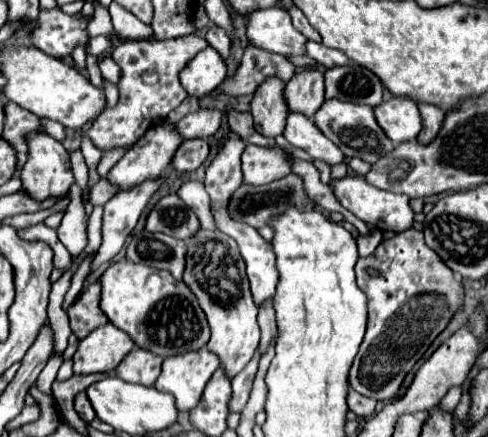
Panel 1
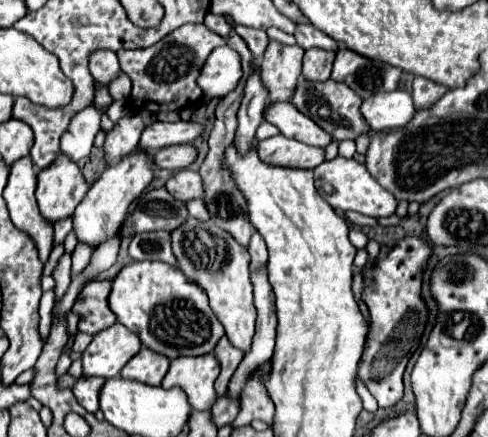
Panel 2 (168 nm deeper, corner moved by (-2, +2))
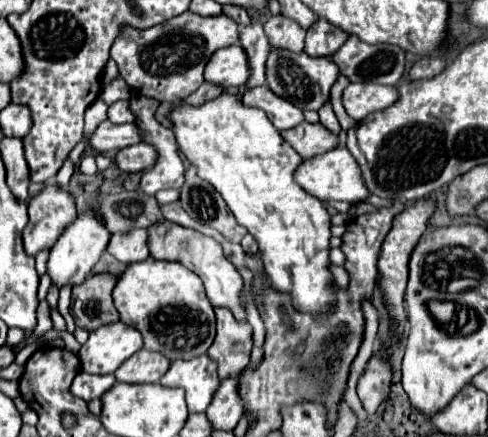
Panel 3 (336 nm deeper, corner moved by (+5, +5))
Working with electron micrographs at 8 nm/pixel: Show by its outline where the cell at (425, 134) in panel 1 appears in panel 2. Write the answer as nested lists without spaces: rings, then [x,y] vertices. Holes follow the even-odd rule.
[[[416,77],[414,79],[414,105],[416,109],[432,109],[432,103],[436,103],[442,95],[446,93],[446,87],[444,85],[438,85],[438,83],[432,83],[432,81],[426,81],[424,77]]]

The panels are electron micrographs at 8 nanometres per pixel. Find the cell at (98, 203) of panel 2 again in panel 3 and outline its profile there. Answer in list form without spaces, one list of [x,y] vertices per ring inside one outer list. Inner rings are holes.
[[[89,210],[87,214],[81,214],[71,226],[67,226],[67,230],[59,238],[59,242],[49,252],[47,274],[51,278],[51,284],[57,286],[57,288],[81,284],[89,276],[91,268],[97,264],[107,242],[109,242],[109,230],[103,226],[99,216],[93,214],[93,210]]]

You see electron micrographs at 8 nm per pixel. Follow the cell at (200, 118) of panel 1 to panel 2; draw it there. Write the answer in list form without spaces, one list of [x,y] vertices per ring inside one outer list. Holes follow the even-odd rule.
[[[154,121],[142,131],[140,149],[146,151],[156,151],[168,145],[178,145],[178,143],[192,143],[196,137],[204,133],[204,125],[196,121],[176,121],[176,123],[162,123]]]

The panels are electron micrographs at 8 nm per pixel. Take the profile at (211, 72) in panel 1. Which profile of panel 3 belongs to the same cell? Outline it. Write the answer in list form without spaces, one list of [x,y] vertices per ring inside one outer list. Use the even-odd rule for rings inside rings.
[[[239,44],[217,50],[205,66],[205,80],[223,88],[237,88],[249,80],[249,60]]]

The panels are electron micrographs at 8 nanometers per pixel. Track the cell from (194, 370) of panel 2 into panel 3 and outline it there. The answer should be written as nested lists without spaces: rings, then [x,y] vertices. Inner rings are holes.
[[[207,354],[193,360],[171,362],[167,374],[161,378],[161,386],[185,390],[189,412],[205,412],[219,388],[219,382],[217,362],[213,362]]]

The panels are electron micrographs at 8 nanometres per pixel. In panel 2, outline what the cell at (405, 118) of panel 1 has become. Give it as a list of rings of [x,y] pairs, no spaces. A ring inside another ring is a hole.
[[[390,91],[390,93],[376,93],[374,97],[366,99],[360,107],[364,119],[370,123],[374,131],[392,131],[402,129],[412,121],[416,109],[412,105],[412,97],[406,91]]]

